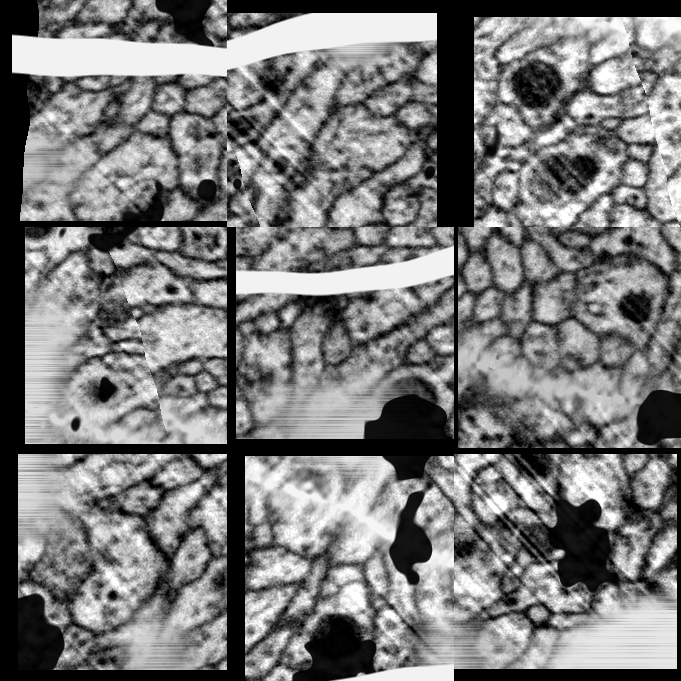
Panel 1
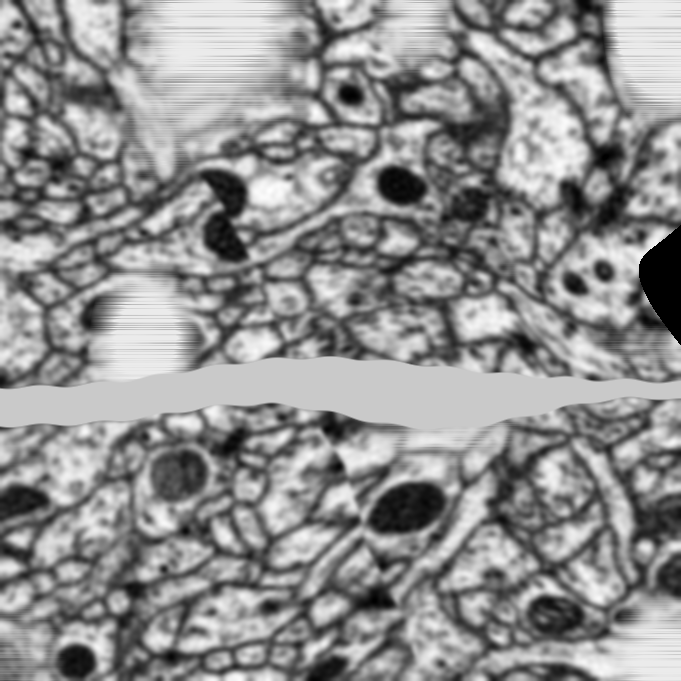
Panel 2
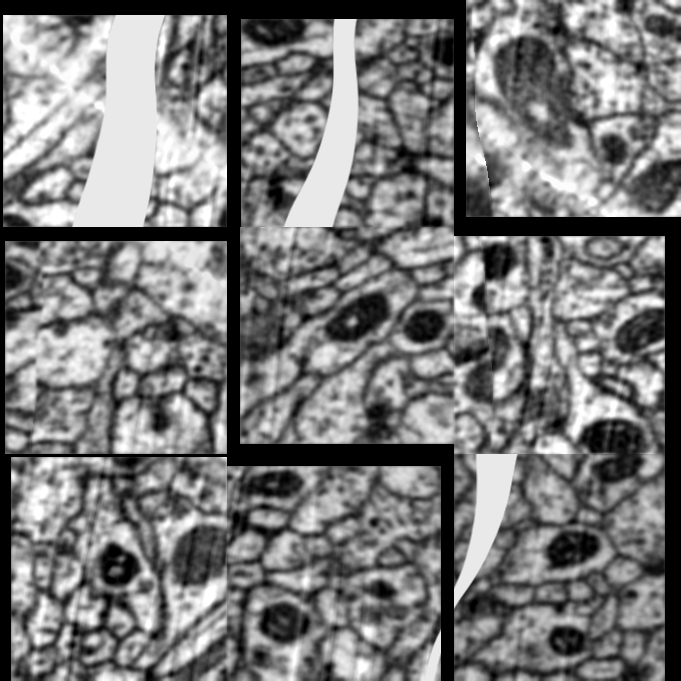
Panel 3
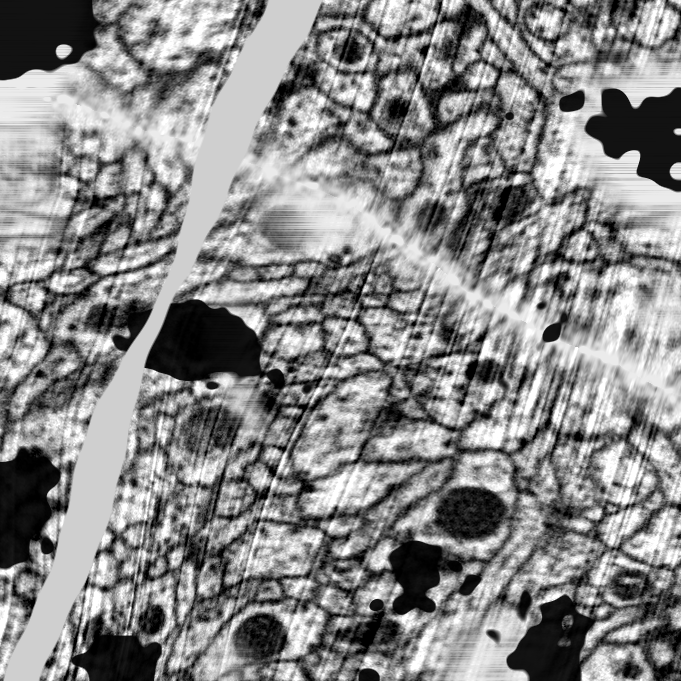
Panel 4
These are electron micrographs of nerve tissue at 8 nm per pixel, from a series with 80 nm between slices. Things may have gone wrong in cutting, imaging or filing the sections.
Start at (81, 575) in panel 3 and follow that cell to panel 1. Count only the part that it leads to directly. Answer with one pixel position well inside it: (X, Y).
(538, 266)

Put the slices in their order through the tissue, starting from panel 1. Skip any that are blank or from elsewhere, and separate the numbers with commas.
1, 4, 2, 3

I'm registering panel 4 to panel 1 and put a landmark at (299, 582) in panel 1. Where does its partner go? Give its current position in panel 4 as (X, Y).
(442, 452)

